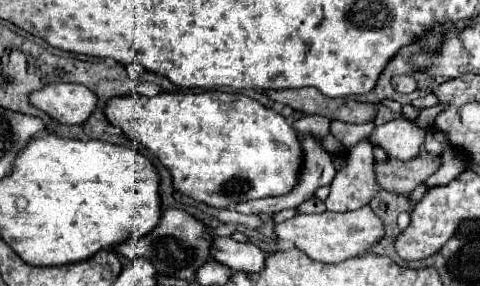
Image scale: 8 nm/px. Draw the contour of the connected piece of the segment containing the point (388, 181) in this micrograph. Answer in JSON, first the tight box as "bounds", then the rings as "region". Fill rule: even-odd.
{"bounds":[375,151,439,195],"region":[[[421,151],[419,157],[411,161],[377,161],[375,163],[375,175],[377,181],[385,191],[407,195],[411,193],[419,183],[425,183],[429,175],[433,175],[439,167],[439,157],[427,155],[427,151]]]}

